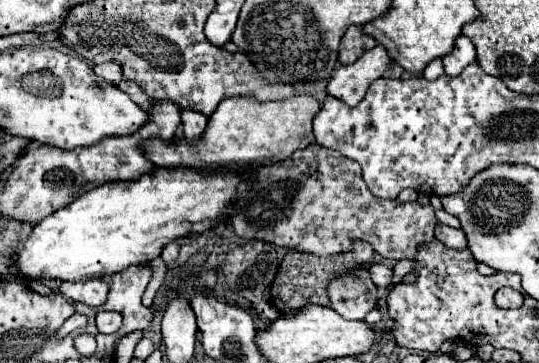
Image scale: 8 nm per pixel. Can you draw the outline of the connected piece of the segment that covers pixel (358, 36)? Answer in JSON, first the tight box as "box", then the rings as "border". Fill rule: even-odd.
{"box":[339,26,377,64],"border":[[[351,26],[351,28],[345,32],[343,40],[341,40],[339,62],[341,62],[341,64],[353,64],[355,60],[359,60],[359,58],[363,56],[363,52],[371,50],[375,44],[377,44],[377,42],[375,42],[371,36],[363,34],[359,26]]]}

